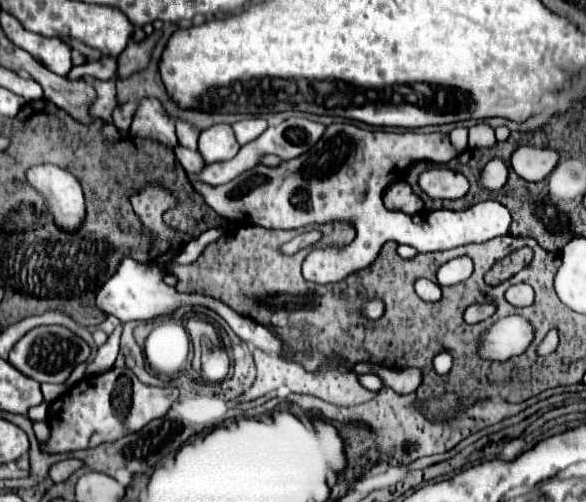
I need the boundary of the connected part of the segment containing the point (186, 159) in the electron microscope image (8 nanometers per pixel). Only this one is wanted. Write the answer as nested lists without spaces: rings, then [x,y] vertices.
[[[177,147],[175,149],[175,155],[177,155],[177,161],[183,165],[183,169],[187,173],[195,173],[199,169],[203,169],[203,161],[201,161],[201,155],[197,151],[189,151],[185,147]]]

